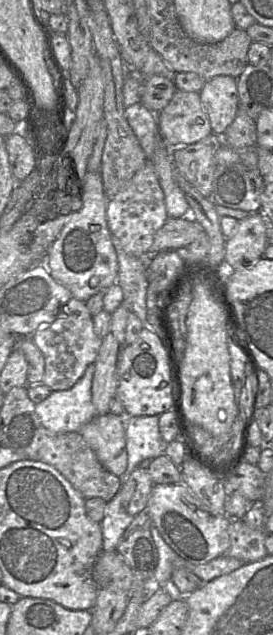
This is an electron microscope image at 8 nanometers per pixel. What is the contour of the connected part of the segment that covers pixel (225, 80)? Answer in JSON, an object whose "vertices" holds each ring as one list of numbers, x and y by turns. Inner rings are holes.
{"vertices":[[228,75,213,77,205,82,200,99,213,133,223,135,239,109,237,79]]}

